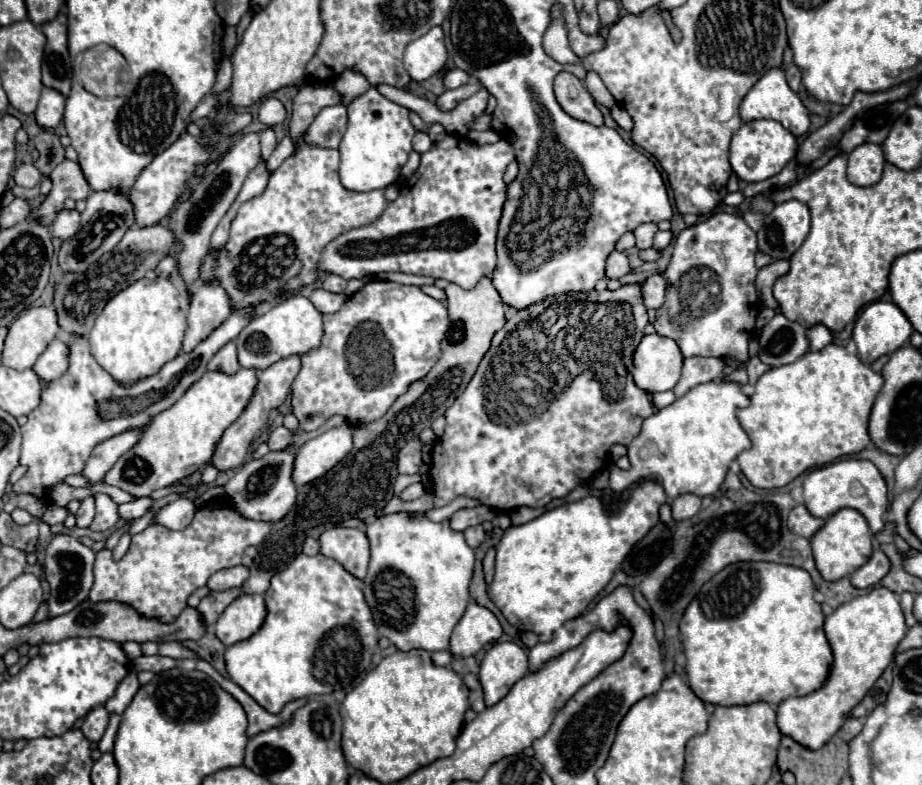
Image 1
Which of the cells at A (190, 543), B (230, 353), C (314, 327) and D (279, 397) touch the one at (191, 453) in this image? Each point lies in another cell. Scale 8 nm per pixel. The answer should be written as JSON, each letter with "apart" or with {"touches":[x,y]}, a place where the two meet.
{"A":"apart","B":{"touches":[223,371]},"C":{"touches":[249,367]},"D":{"touches":[236,418]}}

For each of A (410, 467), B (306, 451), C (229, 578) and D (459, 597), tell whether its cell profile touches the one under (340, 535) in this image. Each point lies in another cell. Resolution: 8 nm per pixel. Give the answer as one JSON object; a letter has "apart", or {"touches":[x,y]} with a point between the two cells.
{"A":"apart","B":"apart","C":"apart","D":{"touches":[369,552]}}

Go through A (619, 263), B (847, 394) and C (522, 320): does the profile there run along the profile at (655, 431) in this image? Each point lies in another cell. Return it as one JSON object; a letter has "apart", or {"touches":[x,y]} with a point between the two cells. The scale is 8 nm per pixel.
{"A":"apart","B":{"touches":[742,428]},"C":{"touches":[640,427]}}

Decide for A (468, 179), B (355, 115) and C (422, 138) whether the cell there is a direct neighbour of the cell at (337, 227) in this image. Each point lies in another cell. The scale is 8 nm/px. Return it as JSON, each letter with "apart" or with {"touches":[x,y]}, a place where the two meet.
{"A":{"touches":[346,231]},"B":{"touches":[346,187]},"C":"apart"}

